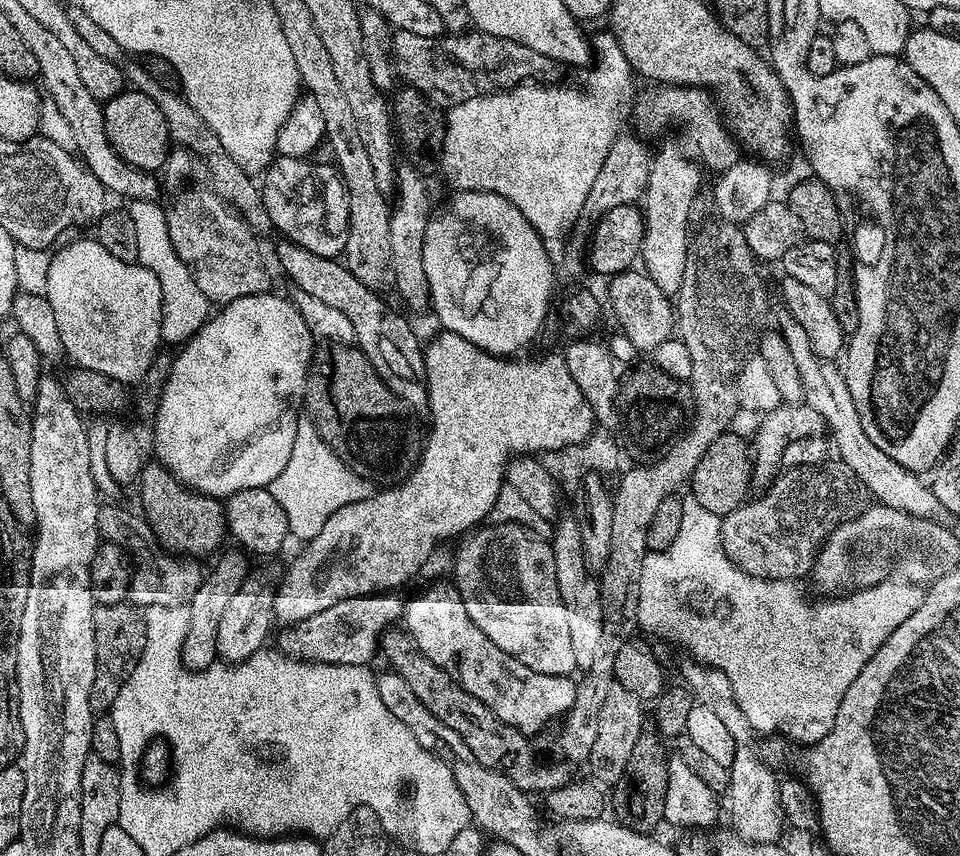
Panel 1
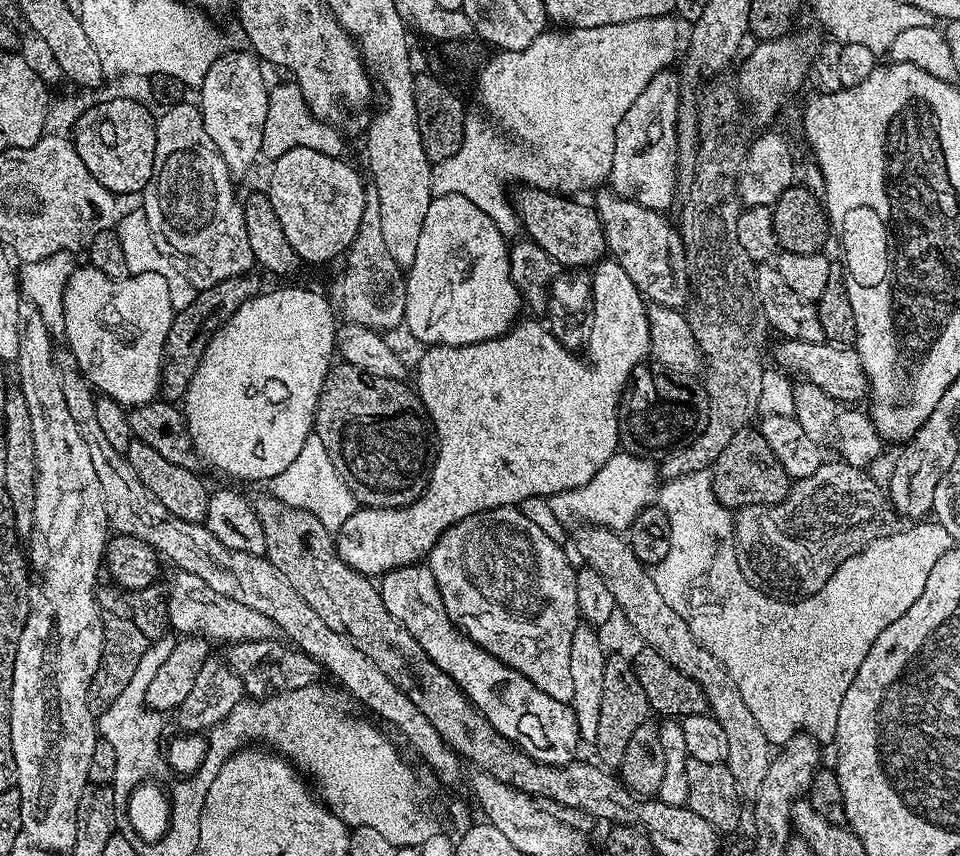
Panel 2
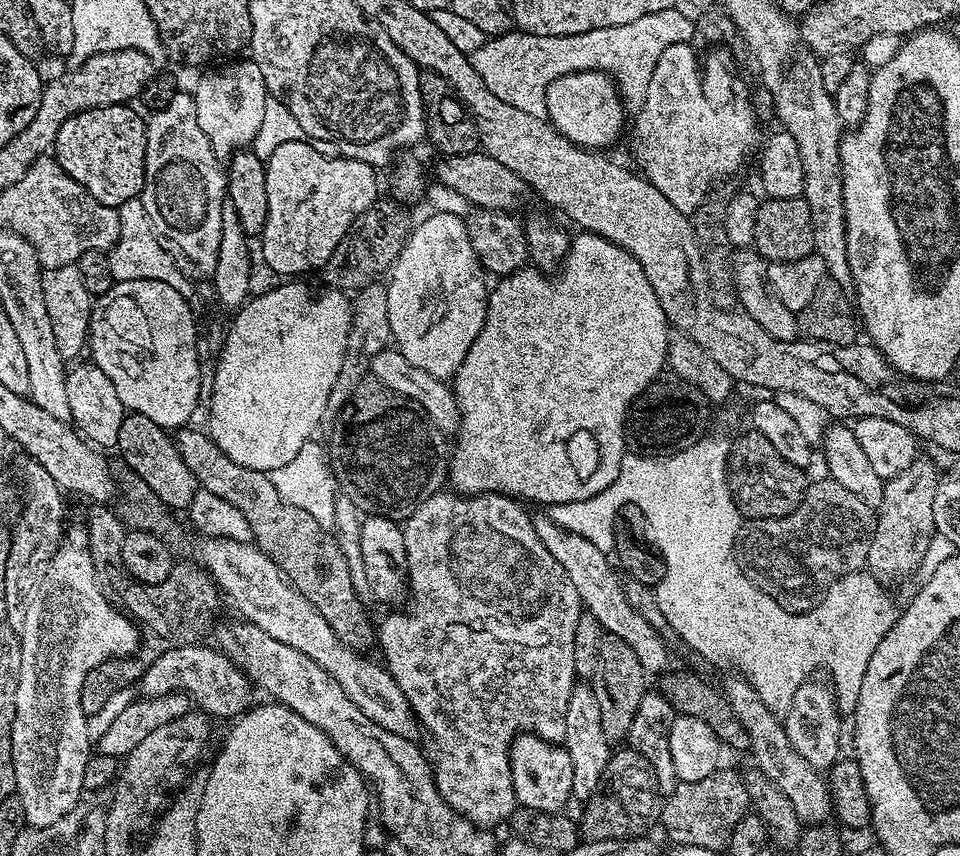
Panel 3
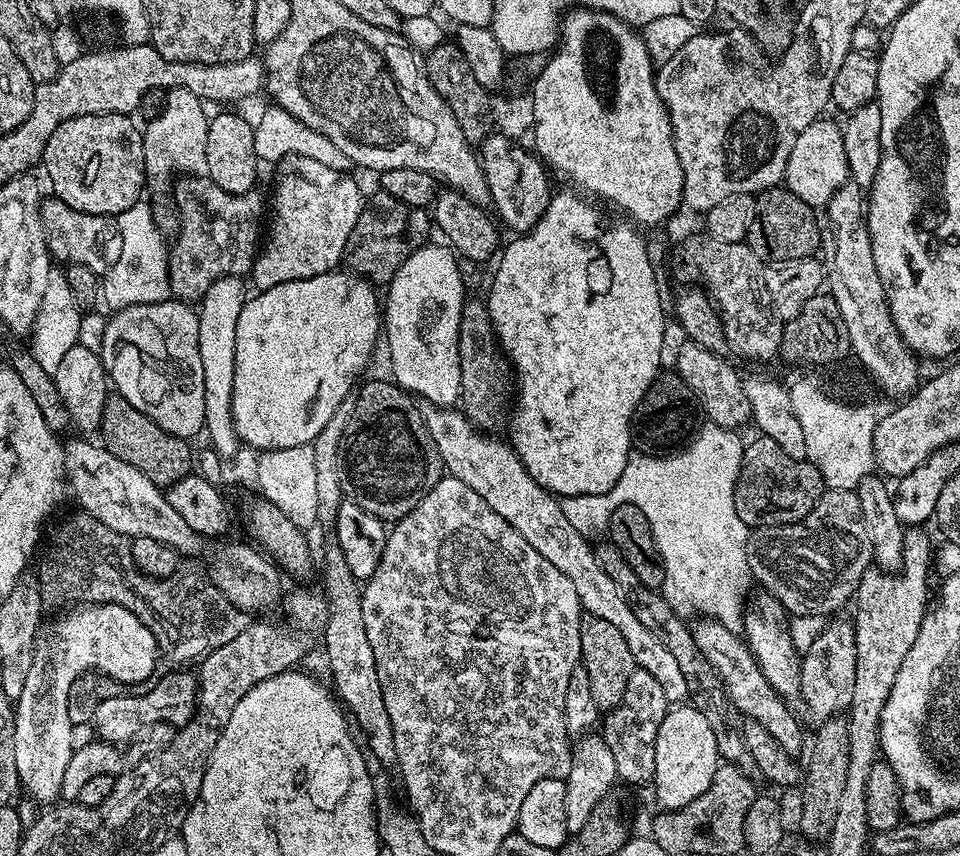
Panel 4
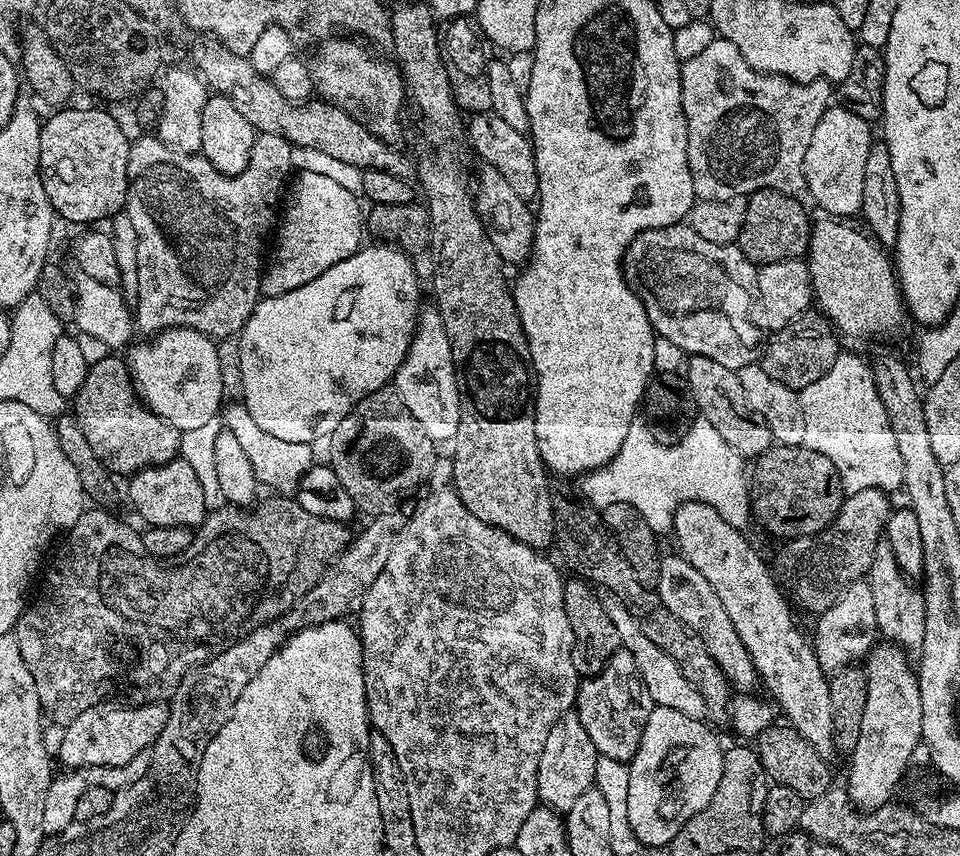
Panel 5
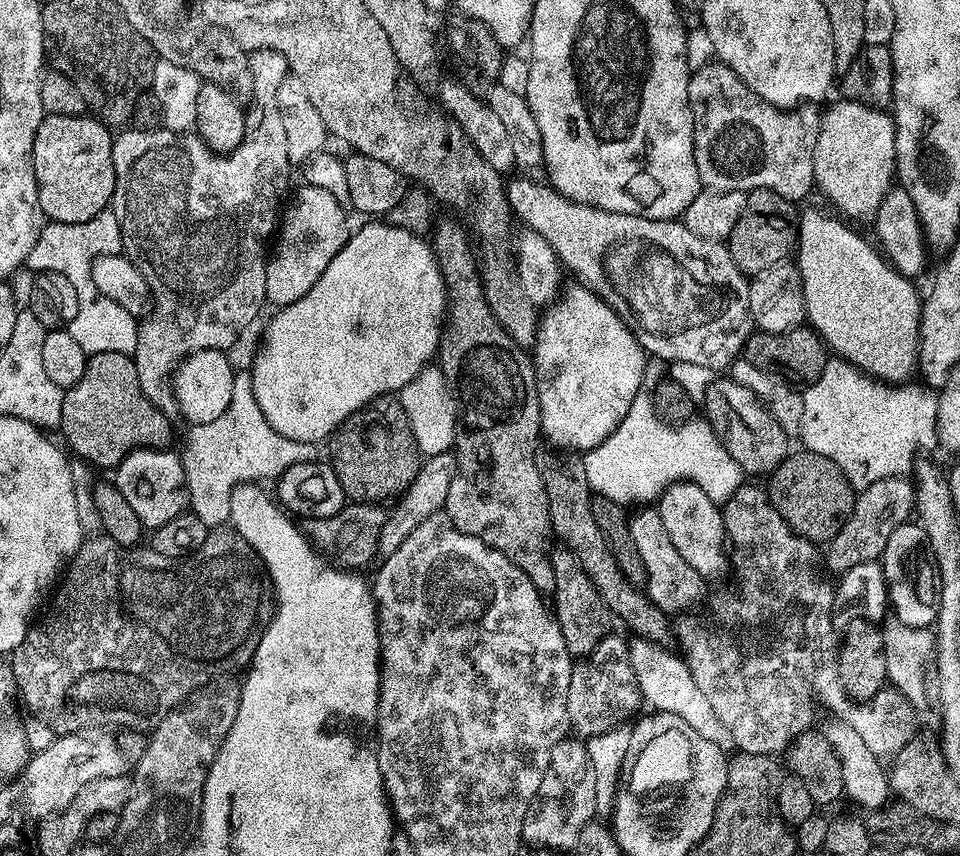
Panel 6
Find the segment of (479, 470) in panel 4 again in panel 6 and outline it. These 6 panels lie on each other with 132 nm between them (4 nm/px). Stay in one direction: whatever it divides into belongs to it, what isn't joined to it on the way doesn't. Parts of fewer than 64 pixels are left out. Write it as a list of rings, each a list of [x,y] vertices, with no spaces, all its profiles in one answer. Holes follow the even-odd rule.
[[[633,639],[630,644],[630,662],[634,666],[634,678],[640,687],[640,694],[645,705],[649,704],[649,709],[666,714],[678,714],[686,726],[690,726],[702,738],[714,742],[714,746],[725,750],[736,748],[734,738],[730,738],[730,730],[720,719],[718,714],[714,714],[714,709],[710,702],[702,695],[702,689],[698,682],[694,682],[694,674],[686,666],[683,656],[672,652],[660,642],[650,640]]]

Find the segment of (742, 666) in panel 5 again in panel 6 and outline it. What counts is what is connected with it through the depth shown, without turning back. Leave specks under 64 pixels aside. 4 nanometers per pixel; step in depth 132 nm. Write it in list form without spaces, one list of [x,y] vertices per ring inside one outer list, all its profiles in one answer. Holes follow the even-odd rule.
[[[652,506],[641,508],[644,509],[630,516],[627,523],[628,533],[644,567],[643,591],[648,599],[666,614],[679,613],[685,609],[682,607],[694,603],[699,598],[702,577],[692,569],[690,562],[686,562],[686,558],[682,558],[682,554],[678,554],[674,542],[670,542],[670,534],[666,534],[666,526],[662,526],[659,511]]]

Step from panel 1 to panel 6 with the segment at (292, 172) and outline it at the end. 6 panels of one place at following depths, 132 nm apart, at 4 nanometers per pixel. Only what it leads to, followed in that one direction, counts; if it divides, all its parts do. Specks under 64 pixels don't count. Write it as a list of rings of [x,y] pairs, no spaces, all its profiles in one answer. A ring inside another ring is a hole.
[[[308,182],[305,183],[305,188],[297,190],[292,205],[283,209],[278,235],[267,257],[264,298],[269,305],[276,304],[277,309],[285,308],[287,304],[298,302],[298,298],[310,294],[314,282],[322,278],[322,273],[326,271],[326,266],[330,266],[334,254],[338,254],[338,250],[342,250],[342,246],[348,241],[350,227],[348,228],[348,216],[344,211],[345,205],[340,204],[325,188]]]

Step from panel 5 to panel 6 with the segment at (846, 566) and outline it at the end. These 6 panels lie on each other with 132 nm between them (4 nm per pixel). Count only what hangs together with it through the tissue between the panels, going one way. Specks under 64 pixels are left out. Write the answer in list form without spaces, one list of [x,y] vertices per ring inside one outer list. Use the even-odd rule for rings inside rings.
[[[902,476],[890,477],[866,486],[858,492],[850,518],[830,542],[833,558],[844,559],[844,562],[853,564],[880,560],[886,550],[886,542],[890,542],[890,534],[894,534],[898,526],[909,523],[915,506],[916,490],[911,479]]]

